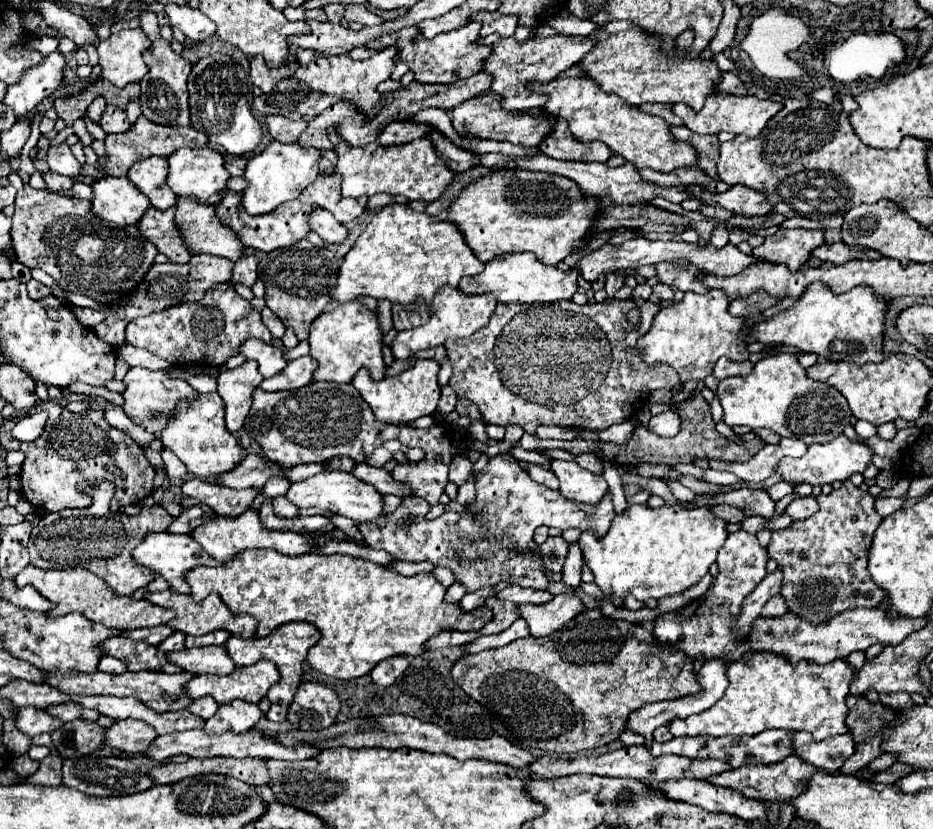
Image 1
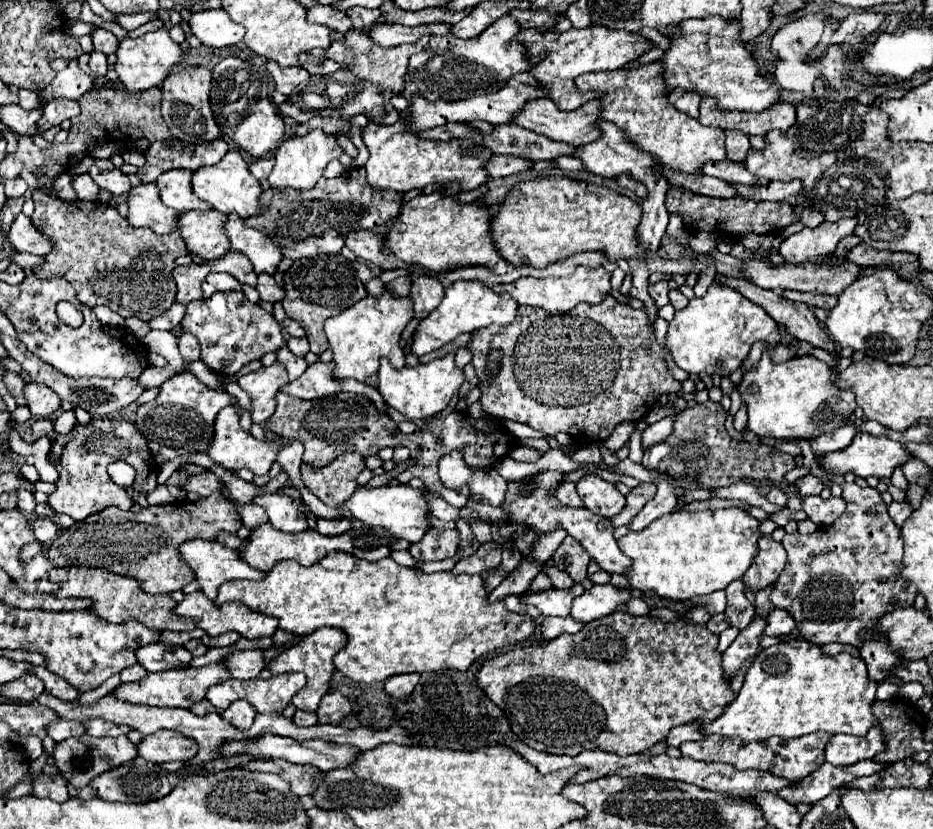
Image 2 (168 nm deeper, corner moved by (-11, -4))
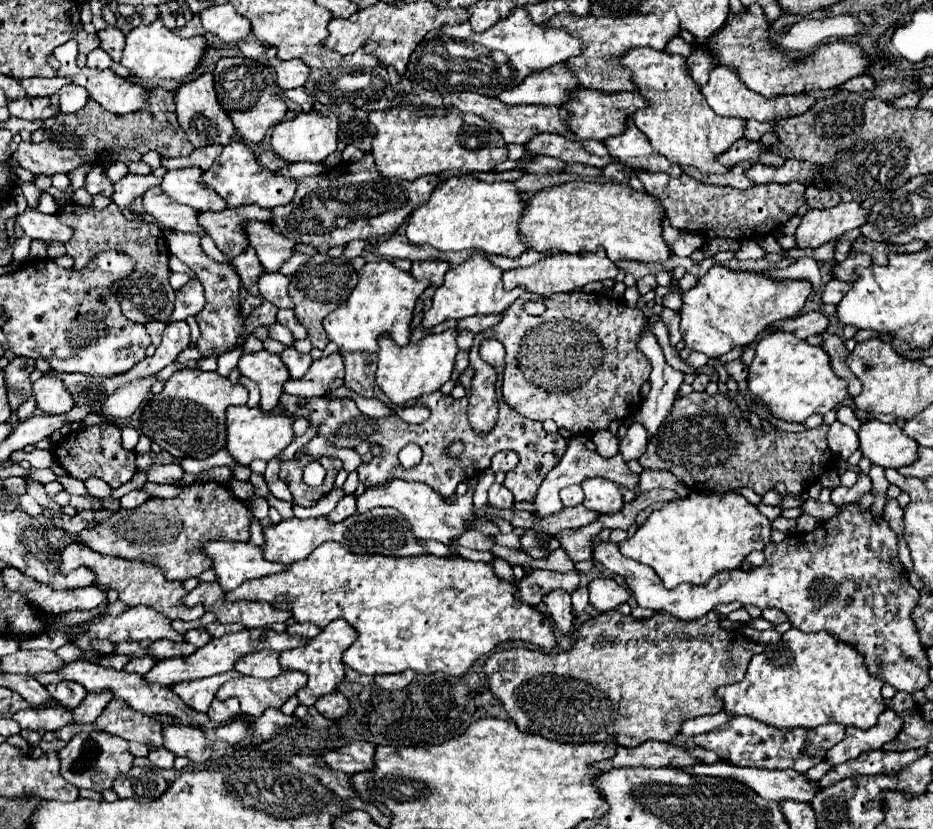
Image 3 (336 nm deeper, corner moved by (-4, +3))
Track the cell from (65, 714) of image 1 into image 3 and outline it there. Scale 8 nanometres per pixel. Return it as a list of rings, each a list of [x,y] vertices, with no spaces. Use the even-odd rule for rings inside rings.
[[[111,700],[109,708],[105,708],[95,724],[123,740],[137,740],[155,748],[163,746],[163,726],[159,722],[153,722],[153,718],[147,718],[141,712],[133,710],[123,700]]]

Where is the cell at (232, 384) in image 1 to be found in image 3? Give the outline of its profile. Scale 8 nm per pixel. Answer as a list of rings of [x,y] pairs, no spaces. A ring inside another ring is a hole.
[[[267,350],[243,354],[239,360],[239,372],[261,388],[261,410],[271,412],[283,394],[283,384],[289,380],[287,366],[277,354]]]

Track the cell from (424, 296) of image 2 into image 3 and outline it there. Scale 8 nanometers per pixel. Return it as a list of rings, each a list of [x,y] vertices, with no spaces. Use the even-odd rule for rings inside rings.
[[[419,260],[419,262],[413,262],[413,268],[411,268],[411,274],[415,278],[425,278],[425,280],[431,280],[431,284],[435,286],[441,286],[443,284],[443,276],[445,272],[449,270],[449,262],[445,260]]]

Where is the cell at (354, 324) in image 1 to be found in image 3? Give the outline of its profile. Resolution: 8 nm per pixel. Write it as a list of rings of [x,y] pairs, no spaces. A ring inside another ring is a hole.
[[[381,258],[379,262],[367,262],[357,272],[357,276],[359,284],[351,292],[349,300],[323,320],[329,340],[339,346],[341,354],[377,352],[377,338],[381,334],[391,334],[397,344],[405,346],[411,336],[411,318],[415,302],[423,294],[423,290],[431,286],[429,280],[413,278],[411,272],[403,272],[387,258]]]

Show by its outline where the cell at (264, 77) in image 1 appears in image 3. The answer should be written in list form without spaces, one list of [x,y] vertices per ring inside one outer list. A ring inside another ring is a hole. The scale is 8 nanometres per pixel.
[[[273,48],[267,50],[267,58],[269,58],[271,66],[275,68],[275,72],[277,72],[277,84],[279,84],[283,90],[291,90],[291,88],[305,86],[309,74],[311,74],[311,68],[307,68],[305,62],[301,62],[301,60],[283,62],[283,60],[277,56],[277,50],[273,50]]]

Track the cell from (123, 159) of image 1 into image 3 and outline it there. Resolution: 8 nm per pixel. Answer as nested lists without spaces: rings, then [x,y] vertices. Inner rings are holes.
[[[211,144],[211,146],[203,146],[203,148],[195,148],[189,156],[185,158],[165,158],[162,165],[167,169],[181,169],[185,167],[197,167],[199,170],[209,170],[213,160],[221,154],[223,146],[221,144]]]

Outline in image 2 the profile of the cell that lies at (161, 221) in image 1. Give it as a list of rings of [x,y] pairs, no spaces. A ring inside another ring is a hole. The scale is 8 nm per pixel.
[[[186,211],[176,221],[176,231],[182,235],[190,253],[204,261],[216,259],[230,251],[224,235],[226,215],[220,211]]]

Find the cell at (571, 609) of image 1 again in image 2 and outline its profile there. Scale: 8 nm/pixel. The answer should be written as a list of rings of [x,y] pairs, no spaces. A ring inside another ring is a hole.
[[[594,585],[586,589],[580,597],[572,601],[572,611],[570,617],[582,623],[600,619],[604,615],[610,615],[618,609],[618,605],[628,603],[632,599],[630,591],[620,591],[614,585]]]

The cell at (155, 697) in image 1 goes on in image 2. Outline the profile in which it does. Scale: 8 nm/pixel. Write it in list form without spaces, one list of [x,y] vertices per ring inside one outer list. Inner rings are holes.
[[[212,663],[200,669],[170,669],[170,671],[160,671],[160,673],[148,673],[140,681],[132,683],[120,683],[112,695],[120,701],[128,703],[138,703],[138,705],[154,705],[154,707],[184,707],[190,709],[194,703],[202,701],[206,697],[206,691],[210,685],[218,685],[222,681],[230,679],[226,667],[222,663]]]

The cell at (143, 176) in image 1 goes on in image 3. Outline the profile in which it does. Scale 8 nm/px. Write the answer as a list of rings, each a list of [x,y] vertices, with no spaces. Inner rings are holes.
[[[183,168],[183,170],[169,170],[163,176],[161,188],[171,200],[177,200],[179,204],[187,204],[191,208],[197,208],[199,212],[205,210],[225,210],[227,204],[213,188],[209,188],[205,182],[201,184],[201,170],[199,168]]]

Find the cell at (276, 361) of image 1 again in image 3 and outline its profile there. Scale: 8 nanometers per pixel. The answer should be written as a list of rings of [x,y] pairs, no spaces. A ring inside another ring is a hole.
[[[287,348],[281,354],[281,360],[285,362],[285,366],[287,366],[287,370],[289,370],[289,374],[291,374],[293,380],[299,380],[301,376],[305,376],[305,372],[309,370],[309,366],[313,364],[311,354],[299,354],[293,348]]]

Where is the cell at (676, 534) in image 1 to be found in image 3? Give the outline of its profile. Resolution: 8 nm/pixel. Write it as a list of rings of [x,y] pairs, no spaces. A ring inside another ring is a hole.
[[[691,492],[687,498],[677,498],[655,510],[619,550],[623,556],[651,566],[661,576],[665,588],[673,588],[683,582],[705,584],[705,580],[721,572],[721,568],[735,570],[749,552],[763,550],[769,542],[769,518],[741,494]]]

